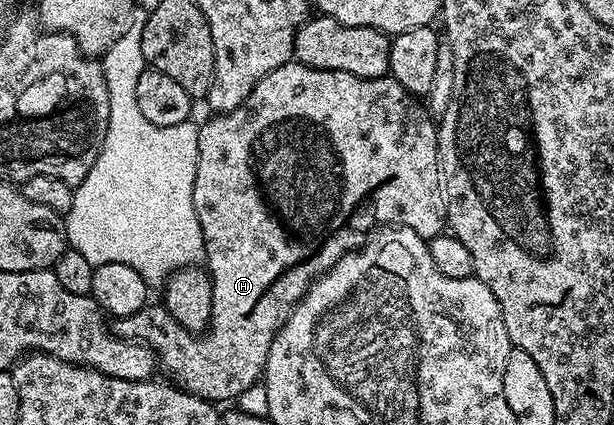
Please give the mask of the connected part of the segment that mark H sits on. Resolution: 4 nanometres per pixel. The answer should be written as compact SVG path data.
M296 61L279 65L279 69L271 69L271 73L267 73L267 77L263 77L263 81L259 81L259 85L251 89L243 105L239 105L233 111L214 114L209 117L213 119L200 124L197 132L199 157L195 169L193 204L205 238L203 259L207 264L209 278L213 281L213 304L208 327L200 333L188 331L183 329L183 325L179 325L179 321L175 321L175 317L171 317L171 313L164 305L157 307L146 305L143 309L139 309L139 313L131 313L122 319L113 319L111 323L113 334L121 339L129 339L133 343L150 347L157 356L160 370L166 371L170 375L168 378L176 386L195 397L208 399L214 405L222 405L221 403L227 402L228 399L229 402L235 401L243 393L247 393L251 385L262 382L267 357L271 353L271 343L275 341L281 326L289 319L293 306L309 292L309 287L318 275L330 271L342 257L358 250L374 228L385 224L412 227L427 241L446 230L445 192L441 190L441 163L437 160L438 124L428 110L421 108L420 111L417 103L419 103L418 96L403 89L403 85L399 85L399 81L391 77L364 79L355 77L355 73L311 69Z

